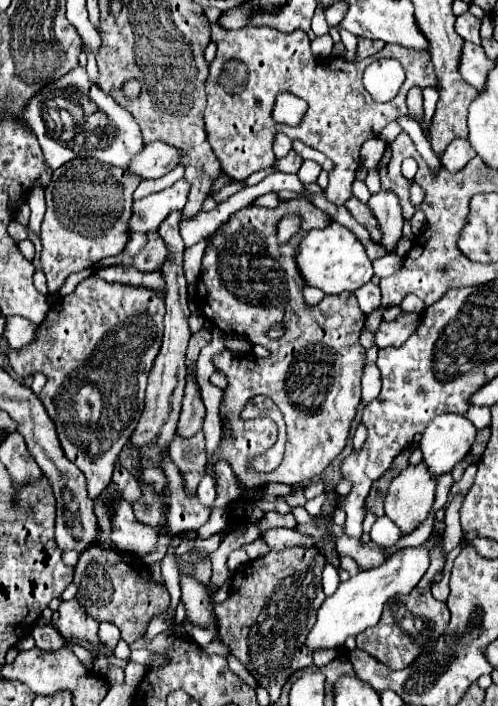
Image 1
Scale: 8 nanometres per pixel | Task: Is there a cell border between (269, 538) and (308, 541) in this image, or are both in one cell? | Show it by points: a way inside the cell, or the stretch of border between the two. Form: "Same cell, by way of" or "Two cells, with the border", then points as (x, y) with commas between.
Same cell, by way of (288, 537)

